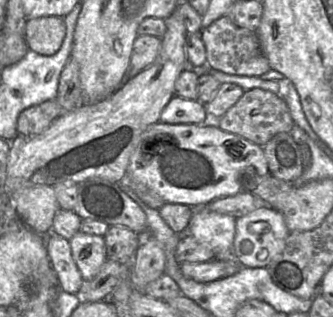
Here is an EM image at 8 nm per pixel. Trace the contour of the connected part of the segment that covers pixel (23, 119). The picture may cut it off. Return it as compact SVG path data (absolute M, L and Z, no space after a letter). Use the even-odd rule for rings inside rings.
M57 98L31 106L23 110L18 117L18 135L25 137L37 136L44 132L62 114L63 109Z

